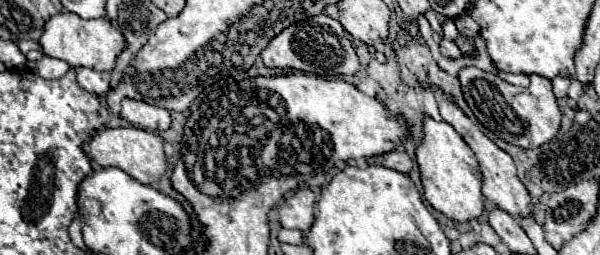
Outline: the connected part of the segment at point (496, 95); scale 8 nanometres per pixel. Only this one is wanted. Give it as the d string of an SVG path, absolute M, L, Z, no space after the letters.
M474 66L460 70L458 78L462 84L464 98L472 108L474 116L486 126L486 130L494 132L498 138L506 140L508 144L520 148L538 148L550 142L558 134L562 122L562 110L556 102L548 78L534 74L530 78L528 88L518 88L498 78L494 72L484 72Z

